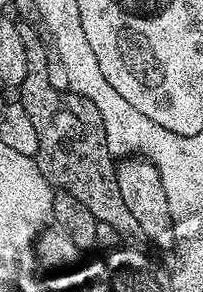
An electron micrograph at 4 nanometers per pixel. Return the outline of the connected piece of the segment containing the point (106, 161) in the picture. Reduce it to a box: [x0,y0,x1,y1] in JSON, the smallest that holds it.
[17,22,148,249]

